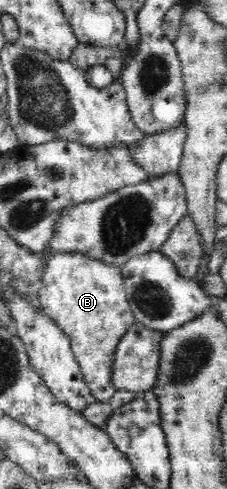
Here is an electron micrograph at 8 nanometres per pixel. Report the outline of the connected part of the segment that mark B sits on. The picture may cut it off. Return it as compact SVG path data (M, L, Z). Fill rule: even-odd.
M54 253L46 260L41 283L41 309L71 339L74 357L95 401L108 403L117 390L111 382L115 349L120 338L135 322L121 266L110 265L82 253Z

